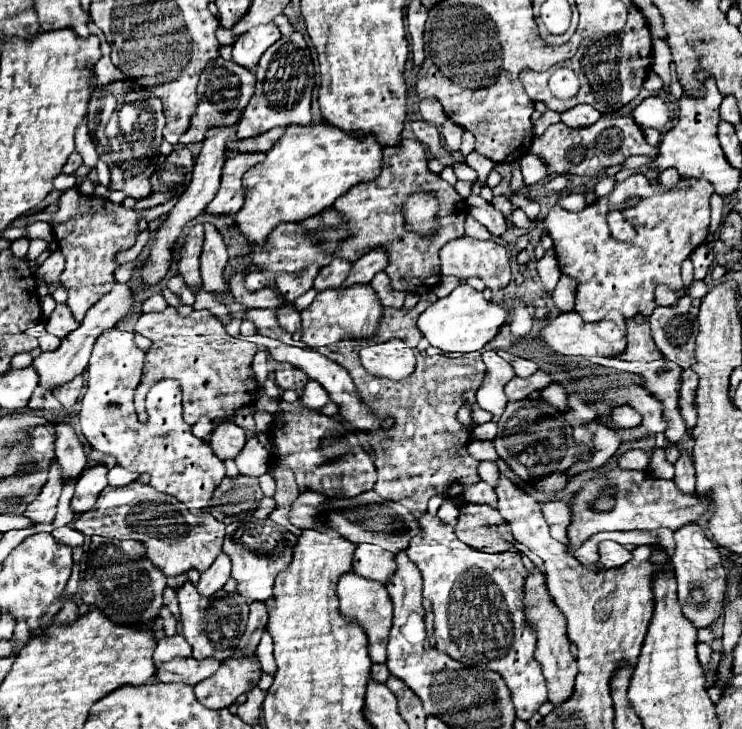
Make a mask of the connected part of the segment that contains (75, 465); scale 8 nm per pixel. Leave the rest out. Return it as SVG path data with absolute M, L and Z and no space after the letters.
M65 422L55 424L55 432L57 432L55 454L57 454L57 464L61 466L61 478L63 482L77 480L87 462L87 448L81 444L81 440L75 436L69 424Z

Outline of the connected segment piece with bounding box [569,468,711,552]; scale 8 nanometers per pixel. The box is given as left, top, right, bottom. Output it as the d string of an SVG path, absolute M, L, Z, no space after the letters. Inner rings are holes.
M615 468L611 470L607 476L603 478L597 478L597 480L587 480L583 482L583 486L579 488L579 492L575 494L575 502L571 506L571 512L573 512L573 522L569 526L569 550L575 552L589 536L597 534L597 532L603 532L603 530L657 530L657 528L669 528L669 530L679 530L681 526L687 526L687 524L697 524L697 520L707 512L707 506L711 504L709 498L701 496L701 494L693 494L693 496L687 496L687 494L679 494L679 490L675 490L675 482L673 480L659 480L659 478L653 478L649 476L647 472L637 472L637 470L621 470L621 468ZM603 478L611 478L615 480L617 484L617 494L615 494L615 508L611 512L595 512L589 508L591 500L601 492L601 486L603 486Z

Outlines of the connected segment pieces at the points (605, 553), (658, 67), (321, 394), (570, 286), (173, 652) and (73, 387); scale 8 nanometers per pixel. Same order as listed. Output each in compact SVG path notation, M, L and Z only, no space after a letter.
M601 542L599 558L605 568L617 568L617 566L623 566L631 558L631 552L617 542Z
M653 40L653 72L663 80L665 90L669 92L671 86L671 52L667 42L663 40Z
M307 382L307 386L301 392L301 402L303 406L309 406L311 410L317 410L329 402L325 390L317 382Z
M561 276L557 288L551 292L553 304L559 308L559 312L569 312L573 310L573 298L575 298L575 282L571 278Z
M175 634L173 638L161 638L157 642L153 660L155 660L155 664L161 664L175 656L191 656L191 646L185 642L185 638L181 634Z
M79 376L79 378L75 378L71 384L61 386L59 390L53 390L53 396L55 396L65 408L71 408L73 404L77 404L79 392L81 392L81 388L83 388L85 384L87 384L85 376Z

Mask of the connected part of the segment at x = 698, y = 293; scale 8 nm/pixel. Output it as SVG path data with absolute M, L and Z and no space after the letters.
M693 280L689 286L683 288L683 294L691 296L691 298L703 298L709 292L709 286L703 280Z

